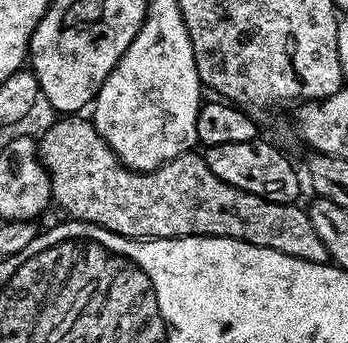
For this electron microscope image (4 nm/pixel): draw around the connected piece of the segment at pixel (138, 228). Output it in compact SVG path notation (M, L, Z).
M81 114L62 115L46 133L39 137L39 155L41 157L41 165L47 170L49 181L51 182L51 190L53 191L52 203L56 207L58 204L65 211L64 215L66 217L74 220L86 220L89 224L106 228L120 236L130 236L132 240L173 240L176 236L226 236L232 240L242 240L255 246L279 250L279 254L287 254L291 258L303 258L307 262L315 262L316 264L330 263L327 246L323 246L323 242L319 239L319 234L315 234L315 226L311 226L311 218L304 207L301 208L297 204L267 202L255 194L247 194L247 190L239 190L235 186L215 178L215 174L211 174L211 170L207 166L204 155L198 154L196 151L184 152L182 156L169 160L163 166L155 169L154 172L135 172L132 168L125 167L121 159L111 150L111 146L107 146L107 142L99 134L99 130L95 130L92 119L85 117L84 120L83 117L84 115Z

